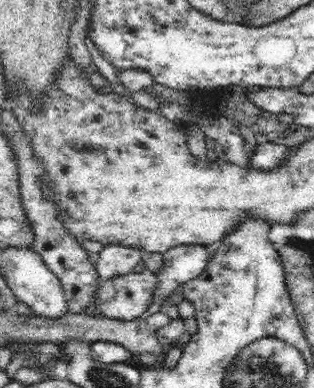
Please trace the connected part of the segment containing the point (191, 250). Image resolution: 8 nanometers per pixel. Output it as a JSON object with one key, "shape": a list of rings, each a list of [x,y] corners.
{"shape":[[[180,245],[162,253],[162,263],[155,271],[151,301],[141,314],[143,320],[159,313],[165,301],[188,281],[203,273],[211,248],[202,245]]]}

